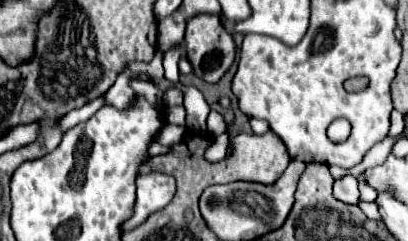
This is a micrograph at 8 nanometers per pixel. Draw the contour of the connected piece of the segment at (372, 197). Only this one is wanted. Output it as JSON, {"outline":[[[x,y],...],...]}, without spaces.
{"outline":[[[364,173],[360,174],[360,176],[357,178],[359,183],[360,199],[362,201],[375,202],[377,193],[374,192],[375,190],[366,184],[365,178],[363,176]]]}

